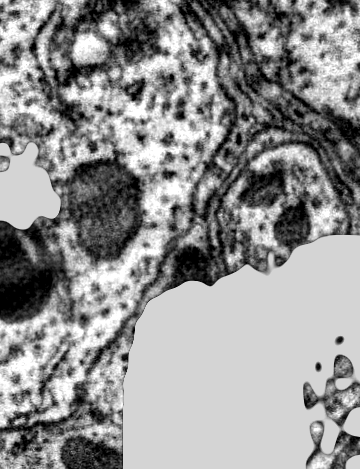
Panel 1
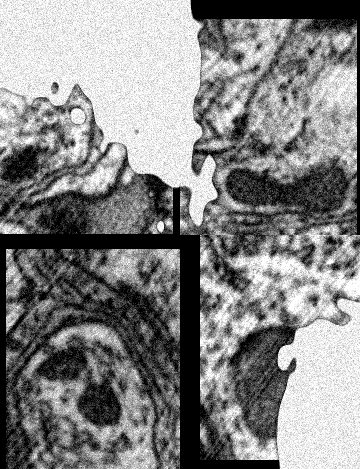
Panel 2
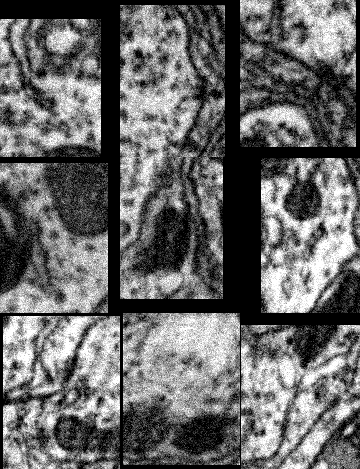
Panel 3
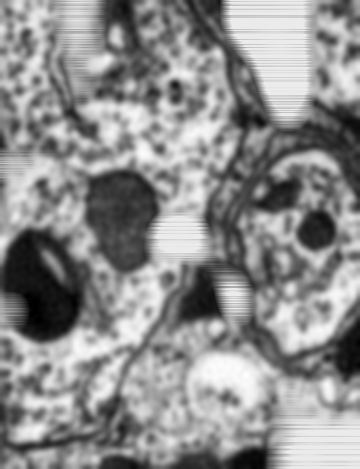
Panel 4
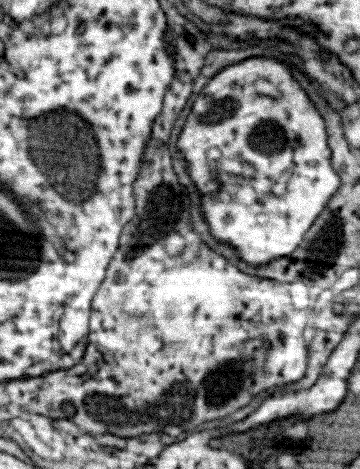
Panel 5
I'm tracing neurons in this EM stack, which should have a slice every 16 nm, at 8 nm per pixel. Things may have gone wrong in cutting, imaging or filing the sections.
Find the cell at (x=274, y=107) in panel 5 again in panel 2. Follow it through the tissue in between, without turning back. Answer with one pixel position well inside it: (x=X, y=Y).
(x=113, y=406)

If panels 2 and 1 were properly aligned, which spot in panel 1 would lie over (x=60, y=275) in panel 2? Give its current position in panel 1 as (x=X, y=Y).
(x=262, y=95)

